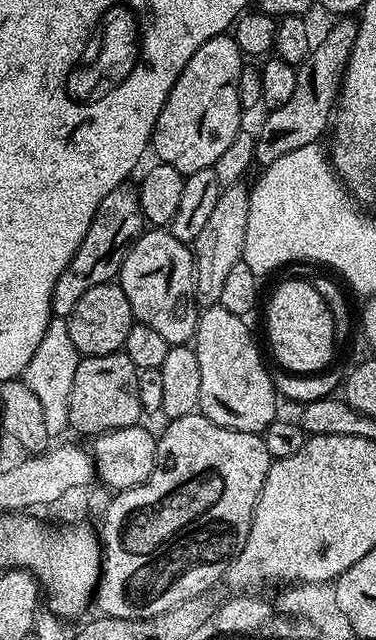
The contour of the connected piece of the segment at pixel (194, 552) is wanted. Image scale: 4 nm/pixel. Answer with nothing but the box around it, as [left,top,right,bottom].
[95,413,271,619]

